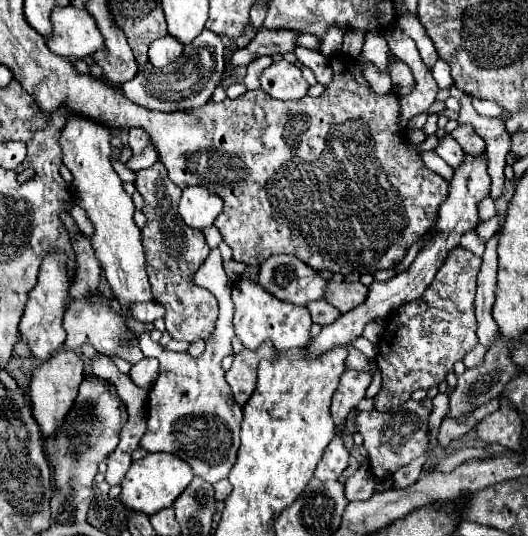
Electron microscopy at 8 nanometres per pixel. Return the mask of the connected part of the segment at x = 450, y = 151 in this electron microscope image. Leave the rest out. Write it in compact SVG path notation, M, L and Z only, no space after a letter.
M448 135L438 143L436 153L438 153L452 169L456 169L456 167L460 167L460 165L464 163L464 151L462 151L462 147L460 147L454 139L448 139Z

